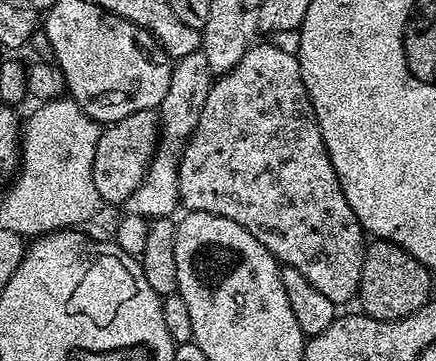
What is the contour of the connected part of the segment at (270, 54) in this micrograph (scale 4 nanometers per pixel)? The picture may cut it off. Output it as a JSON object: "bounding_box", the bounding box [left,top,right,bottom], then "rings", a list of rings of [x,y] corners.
{"bounding_box":[180,41,367,305],"rings":[[[265,41],[258,45],[250,45],[247,53],[243,53],[243,61],[235,65],[227,74],[220,76],[214,82],[213,88],[208,91],[207,101],[204,102],[203,111],[200,113],[199,125],[193,131],[188,146],[185,147],[180,161],[180,193],[182,204],[192,211],[215,213],[235,221],[235,225],[243,225],[259,245],[263,245],[277,259],[278,263],[299,269],[323,297],[331,302],[344,305],[349,298],[358,294],[361,285],[361,270],[363,269],[363,257],[367,246],[367,233],[361,227],[361,222],[355,217],[351,205],[347,205],[347,197],[339,185],[339,177],[335,173],[335,165],[331,165],[331,157],[325,148],[323,133],[319,129],[319,121],[315,117],[315,109],[309,100],[307,85],[303,85],[303,73],[296,55],[283,53],[282,50],[273,47],[272,42]]]}

